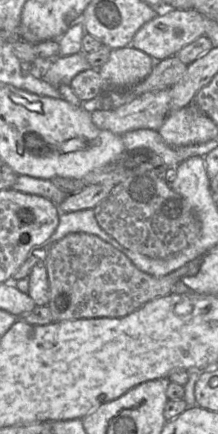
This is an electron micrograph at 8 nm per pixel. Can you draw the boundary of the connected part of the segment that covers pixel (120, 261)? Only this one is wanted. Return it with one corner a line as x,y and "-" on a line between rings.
70,233
49,248
44,261
49,281
47,307
54,322
124,317
147,302
170,294
176,281
197,274
201,263
202,256
166,276
155,277
138,269
125,254
98,236

